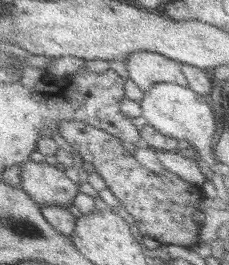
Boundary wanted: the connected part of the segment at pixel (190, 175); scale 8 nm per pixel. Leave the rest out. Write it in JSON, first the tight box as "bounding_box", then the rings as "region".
{"bounding_box":[155,150,207,187],"region":[[[155,150],[155,154],[161,165],[170,174],[180,178],[180,180],[184,180],[186,184],[207,187],[205,176],[202,174],[200,166],[194,160],[180,156],[176,151],[166,152]]]}

